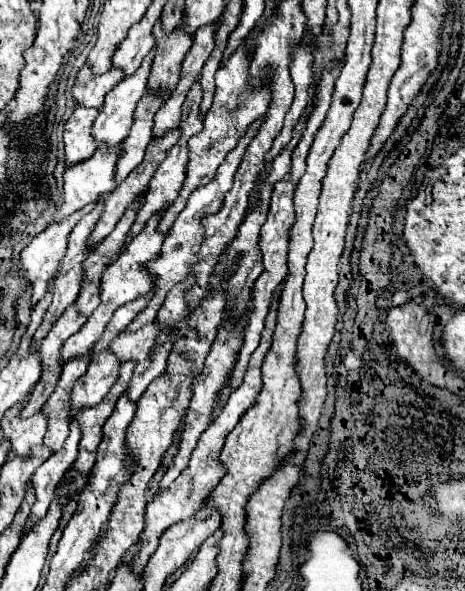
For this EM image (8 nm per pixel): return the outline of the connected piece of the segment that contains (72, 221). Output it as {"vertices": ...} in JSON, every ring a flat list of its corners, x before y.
{"vertices":[[87,205,63,221,51,223,21,251,21,267,25,269,27,279,33,283,33,305,47,293,47,283,51,277,55,277,61,259,65,257,71,229,91,209,95,209,95,205]]}

